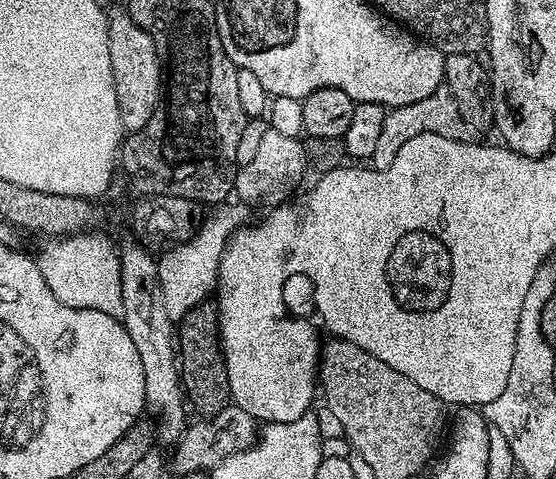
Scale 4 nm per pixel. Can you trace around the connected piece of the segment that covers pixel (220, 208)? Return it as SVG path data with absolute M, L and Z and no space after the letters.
M226 201L215 206L210 216L199 222L195 232L185 241L178 241L173 244L171 251L166 251L158 259L158 272L160 273L160 289L164 296L164 306L168 308L168 317L172 320L180 320L191 311L196 305L207 302L212 292L218 286L218 266L220 257L226 248L226 242L231 235L243 226L251 218L251 208L241 201Z

